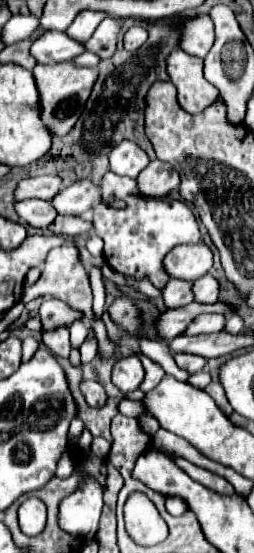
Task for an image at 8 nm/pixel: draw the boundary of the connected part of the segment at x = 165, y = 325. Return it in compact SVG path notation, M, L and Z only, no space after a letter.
M216 301L212 305L208 305L208 303L190 303L186 307L178 307L178 309L170 309L170 311L162 313L158 317L156 329L158 329L158 333L160 333L160 337L164 341L174 339L176 335L184 335L186 327L192 323L192 319L196 315L202 315L202 313L232 315L234 313L234 307L230 303L224 303L224 301Z

